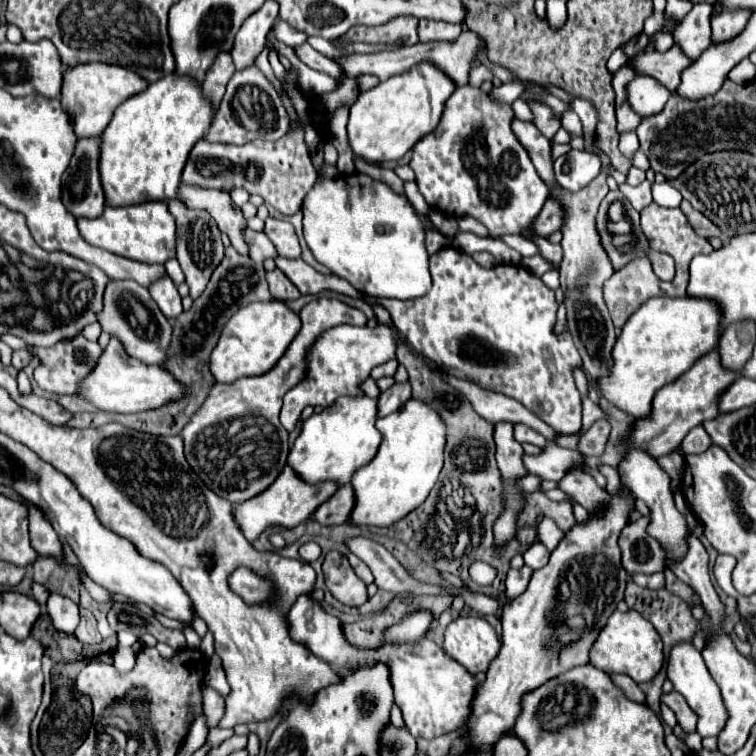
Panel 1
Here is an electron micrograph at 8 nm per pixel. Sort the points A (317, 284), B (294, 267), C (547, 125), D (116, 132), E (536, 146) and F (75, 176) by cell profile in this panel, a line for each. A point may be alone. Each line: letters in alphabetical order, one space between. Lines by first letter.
A B
C
D
E
F

